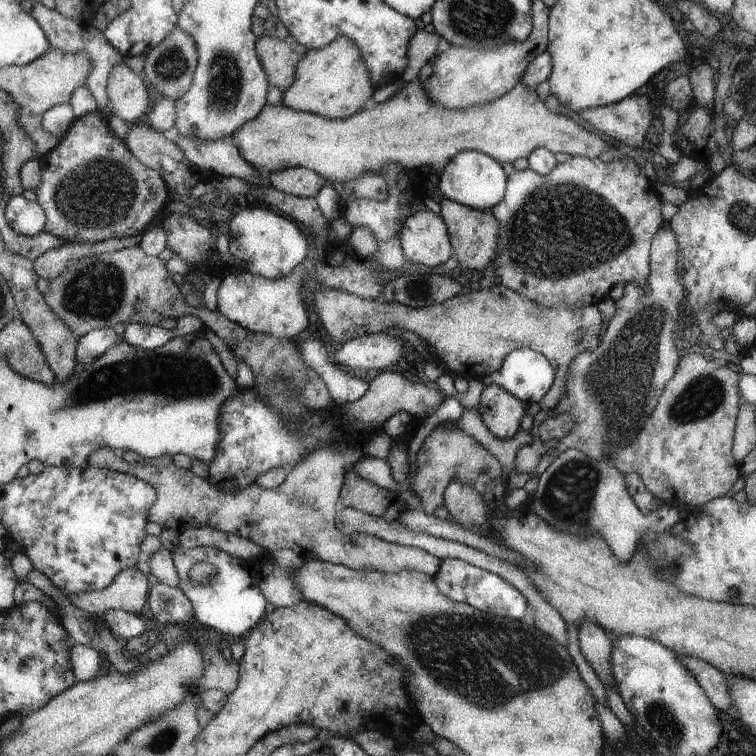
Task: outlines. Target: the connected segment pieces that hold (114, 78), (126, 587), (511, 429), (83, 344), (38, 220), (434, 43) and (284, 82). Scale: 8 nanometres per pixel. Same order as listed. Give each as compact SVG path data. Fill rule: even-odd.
M124 62L114 64L108 76L108 108L126 122L136 122L148 108L148 90L144 80Z
M137 565L118 572L113 584L102 590L68 594L70 604L85 611L93 618L100 618L106 611L124 610L140 616L149 601L148 576Z
M490 384L482 390L478 412L493 436L500 440L510 440L520 428L524 404L512 393L498 387L498 384Z
M114 327L95 329L78 338L75 356L79 367L93 364L120 341L121 337L116 334Z
M16 195L10 200L5 216L13 230L25 236L35 236L43 232L46 214L37 201L30 201L23 195Z
M422 26L409 41L409 65L401 77L405 83L419 79L421 68L436 56L440 39L432 28Z
M265 35L257 40L257 52L269 74L270 84L286 90L296 82L297 65L309 54L309 49L293 35L283 40Z

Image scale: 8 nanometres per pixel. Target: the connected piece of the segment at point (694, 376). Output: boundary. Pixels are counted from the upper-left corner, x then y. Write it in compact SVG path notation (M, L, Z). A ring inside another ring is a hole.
M686 352L681 367L669 381L638 440L626 444L626 448L610 452L608 461L624 474L638 474L650 492L666 504L678 502L702 507L702 504L710 503L718 496L729 495L729 490L740 477L740 466L732 456L736 416L740 410L738 376L734 370L719 365L715 360L706 360L700 353Z

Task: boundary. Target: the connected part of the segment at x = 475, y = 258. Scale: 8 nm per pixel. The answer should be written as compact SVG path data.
M448 198L441 202L441 216L448 226L449 236L452 238L455 257L462 273L470 276L473 271L483 274L492 264L498 254L498 224L490 211L468 208Z

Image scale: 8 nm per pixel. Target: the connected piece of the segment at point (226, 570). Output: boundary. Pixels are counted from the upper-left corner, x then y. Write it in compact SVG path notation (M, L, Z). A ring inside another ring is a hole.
M209 545L192 549L177 547L172 554L174 566L180 576L179 588L192 602L194 617L200 624L220 634L243 638L265 619L268 602L260 589L261 564L239 560L236 556ZM198 562L212 564L217 573L209 582L194 585L189 572Z

